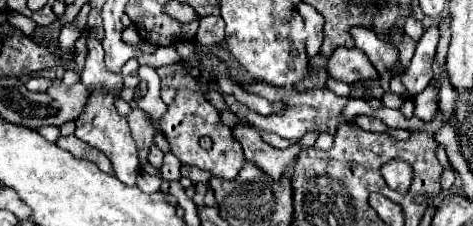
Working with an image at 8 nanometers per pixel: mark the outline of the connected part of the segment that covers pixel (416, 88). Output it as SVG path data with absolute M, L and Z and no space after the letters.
M432 25L424 31L422 39L416 45L416 53L412 57L412 63L402 77L402 83L406 85L406 89L412 95L418 95L434 77L432 65L434 65L434 57L436 57L438 39L440 39L440 29L436 29L436 25Z

